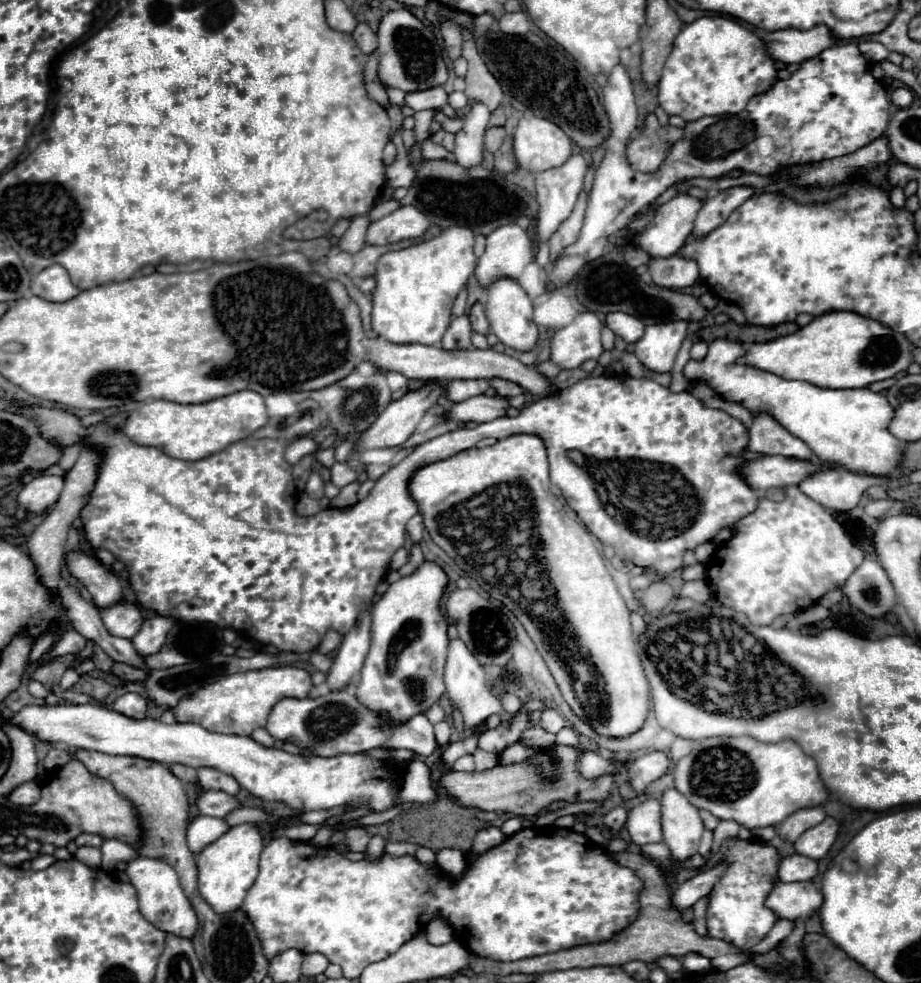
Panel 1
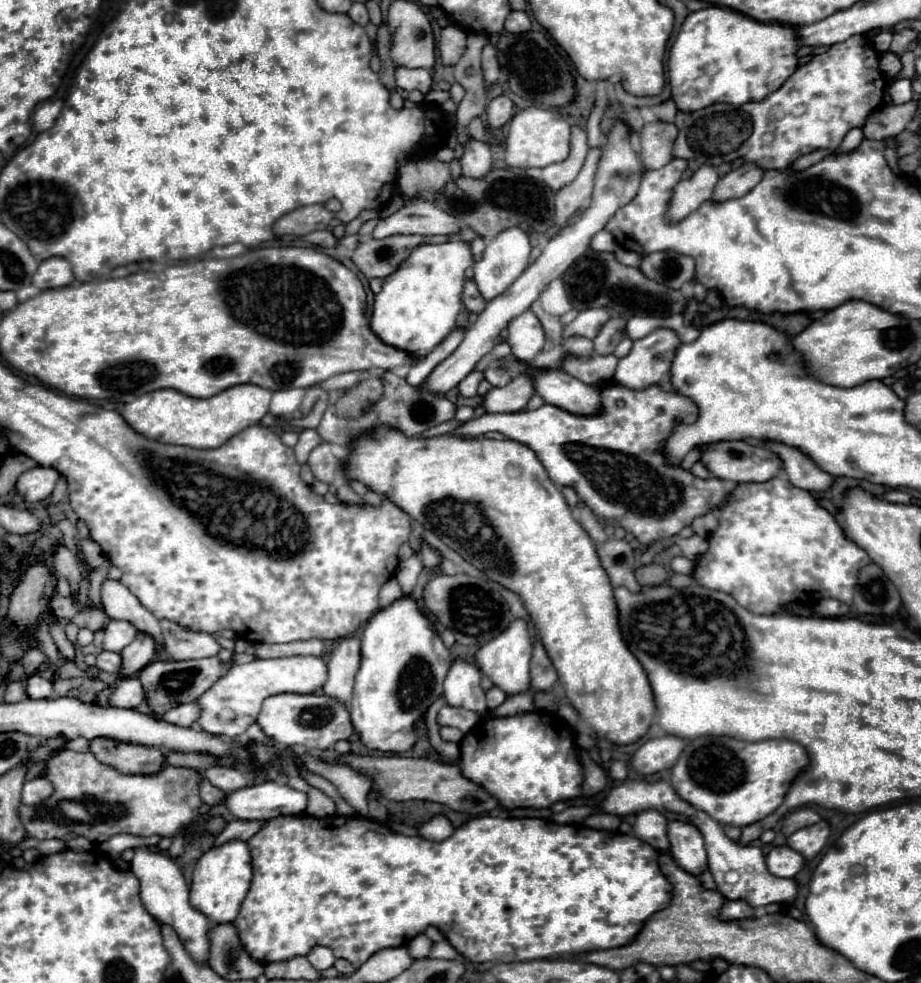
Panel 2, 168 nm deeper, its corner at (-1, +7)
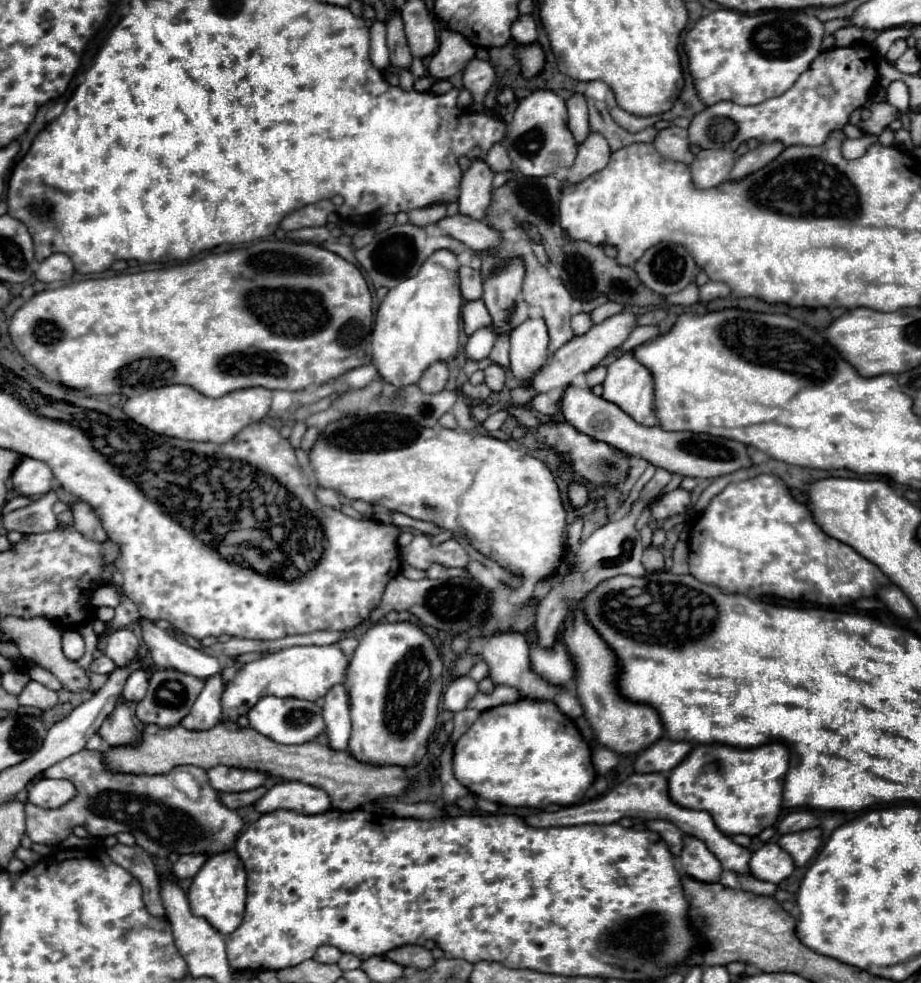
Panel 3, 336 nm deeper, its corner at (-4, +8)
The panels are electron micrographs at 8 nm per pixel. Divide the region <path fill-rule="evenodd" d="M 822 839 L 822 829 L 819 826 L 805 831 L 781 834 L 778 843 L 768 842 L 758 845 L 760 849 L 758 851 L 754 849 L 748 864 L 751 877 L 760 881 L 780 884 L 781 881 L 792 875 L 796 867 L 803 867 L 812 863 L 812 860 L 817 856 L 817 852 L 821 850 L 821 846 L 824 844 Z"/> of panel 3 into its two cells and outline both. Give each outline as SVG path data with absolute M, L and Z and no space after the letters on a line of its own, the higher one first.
M819 826L805 831L781 834L778 846L790 854L796 867L803 867L812 863L817 856L817 852L824 844L822 839L822 829Z
M768 842L758 845L758 851L754 849L748 864L751 877L774 884L788 878L795 871L793 858L787 851L782 850L778 843Z

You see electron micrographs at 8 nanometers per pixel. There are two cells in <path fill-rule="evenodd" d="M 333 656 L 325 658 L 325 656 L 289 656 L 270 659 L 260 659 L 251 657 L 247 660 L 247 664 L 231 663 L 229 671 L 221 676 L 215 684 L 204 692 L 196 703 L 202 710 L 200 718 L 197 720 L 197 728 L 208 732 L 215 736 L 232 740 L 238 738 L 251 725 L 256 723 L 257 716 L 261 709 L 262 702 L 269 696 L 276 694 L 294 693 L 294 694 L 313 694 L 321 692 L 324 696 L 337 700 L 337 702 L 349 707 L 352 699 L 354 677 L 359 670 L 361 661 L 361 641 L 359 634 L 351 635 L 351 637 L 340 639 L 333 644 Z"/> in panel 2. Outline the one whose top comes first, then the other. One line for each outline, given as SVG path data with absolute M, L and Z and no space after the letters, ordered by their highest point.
M359 634L340 639L333 644L333 656L328 656L328 678L321 694L349 707L352 699L354 677L361 661Z
M289 656L270 659L251 657L247 664L231 663L229 671L204 692L196 703L202 710L197 728L215 736L232 740L256 723L262 702L276 694L313 694L321 692L328 678L325 656Z

